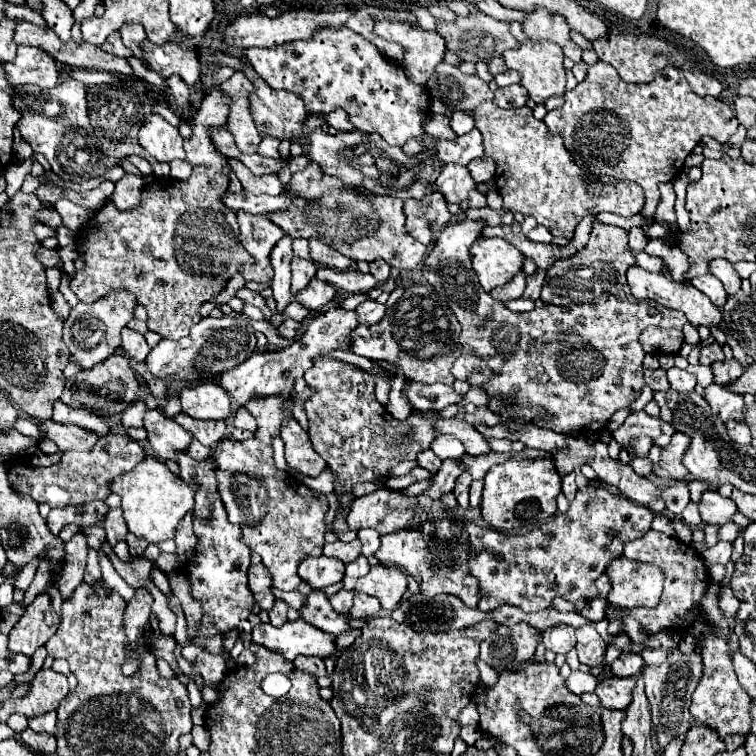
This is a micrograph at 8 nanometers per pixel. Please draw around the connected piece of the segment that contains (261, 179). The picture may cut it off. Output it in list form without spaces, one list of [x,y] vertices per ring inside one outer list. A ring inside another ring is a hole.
[[[231,161],[231,169],[237,175],[237,179],[241,181],[243,189],[249,193],[279,195],[283,191],[283,185],[277,175],[253,175],[253,173],[249,173],[249,169],[245,165],[241,165],[241,161]]]

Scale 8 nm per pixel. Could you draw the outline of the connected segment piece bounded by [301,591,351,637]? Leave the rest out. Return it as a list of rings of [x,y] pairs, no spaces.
[[[315,591],[313,595],[307,597],[307,607],[301,611],[301,617],[307,623],[315,625],[317,629],[327,631],[327,633],[331,633],[335,637],[339,637],[341,633],[351,629],[351,625],[349,625],[351,617],[349,615],[341,615],[341,613],[337,615],[333,611],[333,607],[329,605],[329,599],[325,597],[323,591]]]

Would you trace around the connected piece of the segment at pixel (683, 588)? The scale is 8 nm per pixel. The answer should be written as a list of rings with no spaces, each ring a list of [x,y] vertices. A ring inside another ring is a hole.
[[[649,531],[645,537],[627,543],[625,545],[625,553],[629,559],[637,559],[641,563],[653,563],[659,569],[663,569],[665,573],[665,591],[663,591],[663,601],[659,603],[659,607],[655,609],[635,609],[635,619],[639,623],[647,623],[645,627],[653,633],[657,631],[669,631],[669,623],[671,623],[671,633],[677,633],[679,637],[691,635],[699,645],[701,645],[701,657],[703,657],[703,675],[697,683],[697,689],[693,693],[693,701],[691,701],[691,715],[697,719],[697,723],[711,727],[721,741],[727,735],[741,735],[745,737],[751,731],[751,705],[753,699],[747,695],[747,691],[739,685],[737,681],[737,673],[733,671],[733,651],[739,651],[739,641],[735,635],[735,615],[739,609],[739,599],[733,595],[733,591],[721,589],[717,601],[719,607],[729,623],[729,637],[723,635],[723,631],[711,623],[707,619],[707,615],[701,609],[701,601],[703,595],[709,587],[709,571],[703,563],[703,557],[689,545],[681,543],[675,537],[667,537],[663,533],[657,531]],[[657,611],[661,615],[657,615]],[[655,615],[655,617],[653,617]]]

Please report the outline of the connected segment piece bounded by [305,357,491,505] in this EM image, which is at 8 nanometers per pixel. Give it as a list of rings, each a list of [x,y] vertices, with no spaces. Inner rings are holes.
[[[319,357],[305,373],[305,381],[311,389],[311,397],[305,401],[309,437],[317,453],[339,479],[335,483],[335,491],[343,493],[341,505],[353,497],[351,487],[355,483],[409,473],[417,465],[417,453],[429,449],[431,441],[439,433],[451,433],[457,437],[469,455],[491,453],[485,435],[481,435],[467,421],[441,419],[433,413],[409,415],[405,421],[397,421],[375,399],[375,379],[355,365],[331,357]]]

